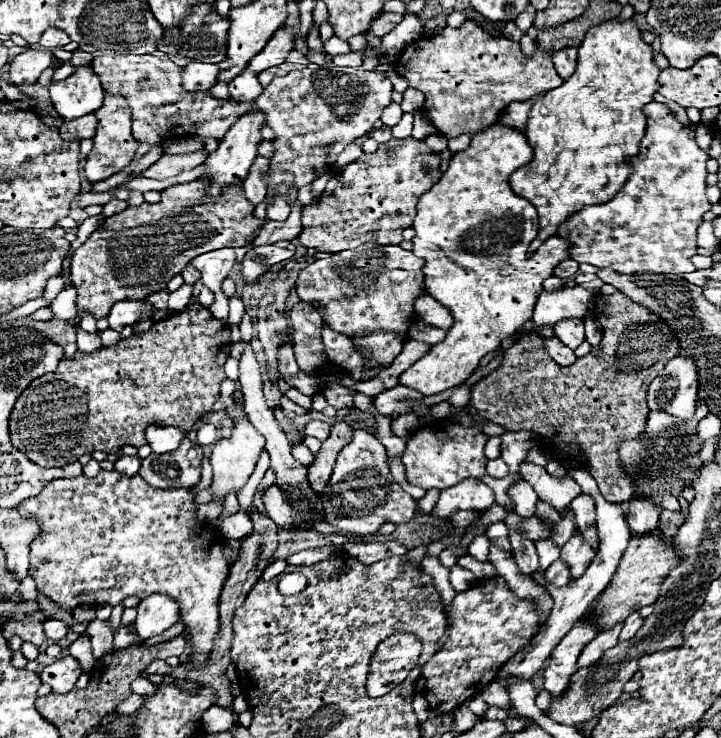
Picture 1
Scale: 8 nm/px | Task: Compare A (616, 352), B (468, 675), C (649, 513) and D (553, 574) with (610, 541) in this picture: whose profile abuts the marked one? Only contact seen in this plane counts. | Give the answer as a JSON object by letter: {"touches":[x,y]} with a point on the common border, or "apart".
{"A":{"touches":[597,484]},"B":{"touches":[521,649]},"C":{"touches":[626,521]},"D":{"touches":[552,584]}}

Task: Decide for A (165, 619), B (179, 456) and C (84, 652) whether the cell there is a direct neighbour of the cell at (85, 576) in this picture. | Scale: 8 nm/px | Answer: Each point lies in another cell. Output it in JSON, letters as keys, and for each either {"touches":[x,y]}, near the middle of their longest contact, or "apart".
{"A":{"touches":[169,596]},"B":{"touches":[159,487]},"C":"apart"}

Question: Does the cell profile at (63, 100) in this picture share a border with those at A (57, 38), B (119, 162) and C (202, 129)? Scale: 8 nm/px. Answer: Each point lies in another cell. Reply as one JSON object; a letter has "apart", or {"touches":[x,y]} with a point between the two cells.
{"A":"apart","B":{"touches":[101,105]},"C":{"touches":[99,79]}}

